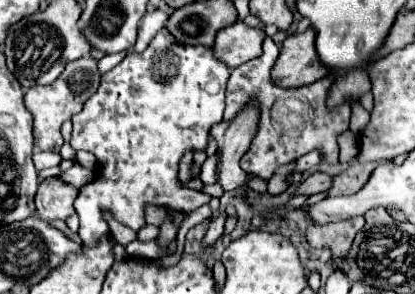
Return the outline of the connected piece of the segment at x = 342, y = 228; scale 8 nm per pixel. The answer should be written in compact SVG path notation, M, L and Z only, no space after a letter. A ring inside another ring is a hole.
M353 217L347 221L337 221L327 225L311 225L307 229L307 241L313 247L329 247L333 255L345 257L349 245L353 243L361 227L363 227L363 217Z

